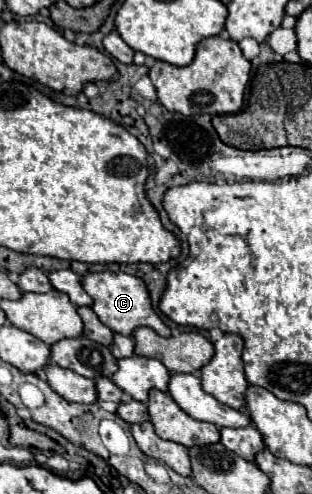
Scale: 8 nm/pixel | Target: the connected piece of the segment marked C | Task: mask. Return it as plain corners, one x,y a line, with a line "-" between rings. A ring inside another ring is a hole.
99,272
99,274
87,274
83,276
83,288
87,290
87,294
93,298
93,312
99,316
99,320
109,326
113,332
123,334
123,336
131,336
131,332
135,332
135,328
139,326
149,326
153,328
157,334
161,336
171,336
169,326
161,320
161,316
153,310
151,304
151,294
147,284
131,274
125,272

